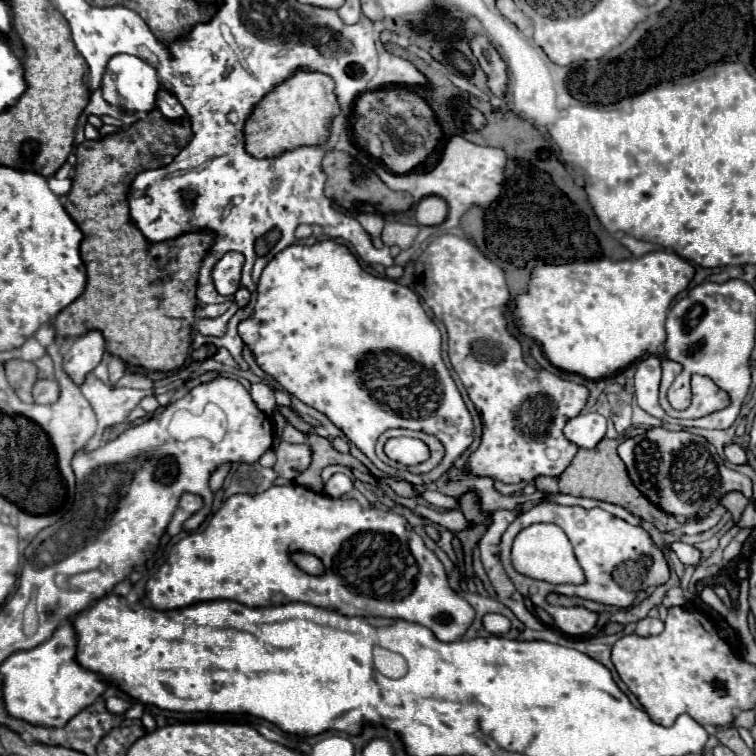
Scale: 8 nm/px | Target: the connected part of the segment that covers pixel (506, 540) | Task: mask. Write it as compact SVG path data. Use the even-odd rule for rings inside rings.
M540 502L536 506L532 506L530 510L526 510L522 514L522 526L510 526L504 534L502 534L502 540L500 540L500 562L506 570L506 574L510 576L512 584L516 586L516 590L530 598L536 606L544 608L556 622L556 626L570 634L570 636L584 636L588 634L598 616L586 608L560 608L560 606L550 606L546 602L546 596L550 592L558 592L558 594L564 594L564 596L580 596L580 598L586 598L586 600L594 600L594 602L600 602L600 604L606 604L606 606L616 606L616 608L630 608L636 594L650 588L650 586L660 586L660 584L666 584L668 578L670 578L670 568L668 568L668 562L662 554L662 550L652 542L652 536L642 528L642 526L632 526L600 508L592 508L592 510L586 510L586 508L580 508L580 506L560 506L560 504L552 504L552 502ZM536 522L552 522L552 524L558 524L568 540L572 542L572 548L574 548L574 554L578 558L578 564L582 566L584 574L586 574L586 584L582 586L574 586L574 584L566 584L566 586L552 586L548 582L542 582L542 580L534 580L534 578L528 578L520 572L516 572L510 564L510 548L512 548L512 542L516 538L516 534L520 530L524 530L526 526L530 524L536 524Z

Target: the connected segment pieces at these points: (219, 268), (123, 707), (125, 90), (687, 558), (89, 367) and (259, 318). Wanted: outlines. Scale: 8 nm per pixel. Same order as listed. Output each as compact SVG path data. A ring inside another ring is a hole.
M226 252L220 262L212 270L212 278L216 290L224 296L232 296L240 288L240 270L244 264L244 256L238 252Z
M114 696L114 698L106 698L106 706L108 706L108 710L114 712L114 714L124 714L132 704L130 704L128 700L122 700L122 698Z
M116 54L110 58L106 72L102 76L102 96L108 104L122 108L126 112L150 112L156 108L156 98L158 98L158 90L166 90L168 94L172 94L160 80L156 70L130 54Z
M674 542L672 550L676 550L676 556L680 558L680 562L684 566L696 566L700 562L700 558L702 558L698 548L694 548L690 544L684 544L684 542Z
M90 330L88 334L72 342L70 352L64 356L64 372L72 378L74 384L84 384L86 376L98 366L104 354L104 338L100 332Z
M320 240L320 242L316 242L314 246L292 244L292 246L288 246L286 250L282 250L280 254L276 254L276 256L272 258L272 262L268 262L268 266L264 268L262 278L260 278L260 282L258 282L258 300L256 300L256 306L254 306L254 314L252 314L252 318L244 320L244 322L238 326L238 332L240 332L242 340L246 342L246 346L254 352L258 366L260 366L266 374L270 374L284 390L288 390L288 392L290 392L292 396L296 396L298 400L302 400L304 404L308 404L308 406L320 410L322 414L326 414L326 416L328 416L328 418L330 418L330 420L332 420L332 422L334 422L334 424L336 424L336 426L338 426L338 428L340 428L340 430L342 430L342 432L344 432L344 434L372 460L372 462L374 462L374 466L376 466L378 470L382 470L386 476L400 478L400 480L408 480L410 484L416 484L416 486L426 486L426 484L438 480L442 474L446 474L446 472L450 470L450 466L456 462L456 458L462 456L462 454L468 450L468 446L472 444L472 440L474 440L472 416L470 416L470 412L468 412L468 408L466 408L466 404L464 404L464 400L462 400L462 396L460 396L460 392L458 392L458 388L456 388L456 384L454 384L454 380L452 380L448 368L446 368L444 362L442 362L442 356L440 356L440 342L442 342L440 330L436 328L436 324L434 324L434 322L426 316L426 312L422 310L422 304L420 304L418 296L416 296L410 288L406 288L406 286L402 286L402 284L398 284L398 282L394 282L394 280L378 278L378 276L368 274L366 270L360 268L360 264L358 264L358 260L354 258L354 254L352 254L346 246L336 244L334 240ZM388 428L410 428L410 430L420 430L420 432L426 432L426 434L436 436L436 438L442 442L444 450L446 450L444 460L442 460L432 472L428 472L428 474L418 474L418 476L416 476L416 474L410 474L410 472L406 472L406 470L390 468L388 464L384 464L382 460L378 460L378 456L374 454L374 444L376 444L378 436L380 436L382 432L386 432Z

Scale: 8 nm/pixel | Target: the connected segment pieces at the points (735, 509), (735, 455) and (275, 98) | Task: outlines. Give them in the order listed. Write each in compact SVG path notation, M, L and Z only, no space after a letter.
M728 492L724 498L720 498L720 504L732 514L734 524L738 524L744 508L748 506L748 498L742 492Z
M728 444L724 448L724 454L726 454L726 460L730 460L730 464L748 464L744 448L740 448L738 444Z
M296 72L292 80L280 84L280 88L256 108L252 122L248 120L248 152L264 158L280 156L280 152L296 148L296 144L322 144L328 138L328 128L336 112L340 112L340 108L336 108L336 96L332 96L332 80L324 74Z

